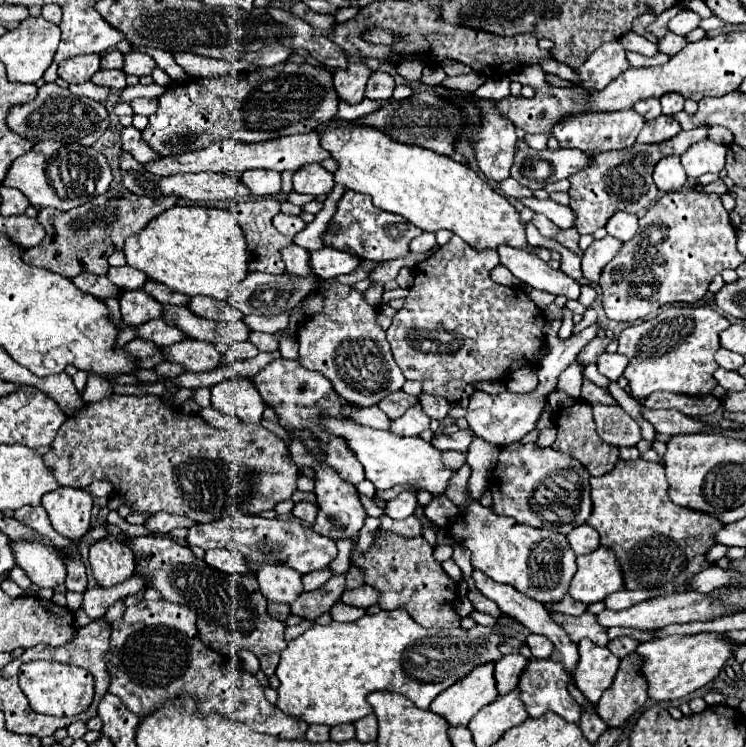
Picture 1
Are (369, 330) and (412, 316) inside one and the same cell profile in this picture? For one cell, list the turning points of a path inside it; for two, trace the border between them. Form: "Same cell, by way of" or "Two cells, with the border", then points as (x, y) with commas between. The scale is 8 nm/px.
Two cells, with the border (386, 331), (387, 339), (391, 346), (394, 362), (396, 362), (396, 364), (400, 367), (400, 370), (402, 370), (404, 378), (406, 378), (407, 380)

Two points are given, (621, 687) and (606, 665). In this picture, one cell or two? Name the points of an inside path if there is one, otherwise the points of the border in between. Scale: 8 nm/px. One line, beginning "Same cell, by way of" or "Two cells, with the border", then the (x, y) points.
Two cells, with the border (595, 705), (600, 701), (604, 690), (607, 690), (612, 685), (618, 673), (621, 659)

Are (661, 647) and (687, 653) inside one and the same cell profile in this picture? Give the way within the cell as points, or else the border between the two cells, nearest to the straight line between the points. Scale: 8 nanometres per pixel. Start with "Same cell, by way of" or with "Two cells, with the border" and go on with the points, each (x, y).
Same cell, by way of (674, 650)

